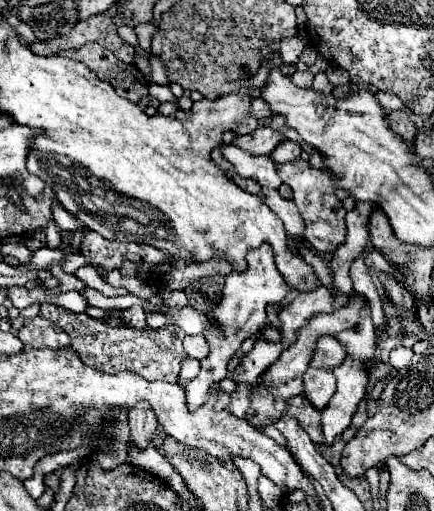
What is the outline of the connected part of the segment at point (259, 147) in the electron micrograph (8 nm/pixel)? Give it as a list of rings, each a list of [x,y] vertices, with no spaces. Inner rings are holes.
[[[258,127],[248,135],[238,135],[232,139],[232,145],[242,147],[250,155],[270,155],[270,151],[282,141],[284,137],[278,131],[272,131],[270,127]]]

